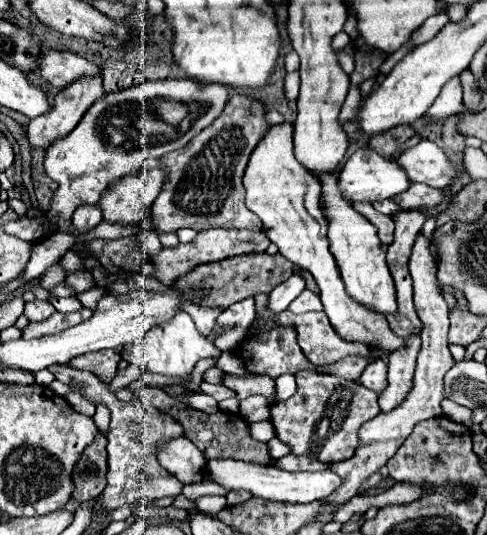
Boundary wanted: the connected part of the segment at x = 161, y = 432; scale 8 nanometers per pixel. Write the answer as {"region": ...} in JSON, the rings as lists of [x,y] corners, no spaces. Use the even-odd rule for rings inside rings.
{"region":[[[60,363],[54,367],[48,367],[48,371],[54,373],[54,377],[66,385],[74,387],[84,387],[84,393],[92,403],[104,403],[108,405],[112,413],[110,421],[110,433],[108,433],[108,487],[100,495],[100,503],[108,511],[118,509],[126,503],[133,503],[138,500],[153,501],[163,497],[176,497],[180,493],[182,483],[172,477],[164,467],[160,467],[156,459],[156,451],[150,455],[150,447],[156,439],[170,439],[170,437],[180,437],[180,425],[170,417],[154,409],[152,405],[144,401],[118,401],[114,393],[108,391],[108,387],[90,371],[78,371],[70,367],[68,363]]]}

